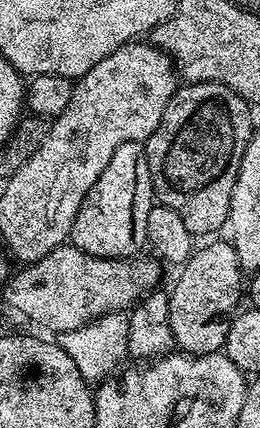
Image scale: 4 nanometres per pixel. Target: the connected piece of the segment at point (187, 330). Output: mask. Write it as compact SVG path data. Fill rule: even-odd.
M214 239L206 248L198 247L193 255L180 265L173 292L168 293L171 318L169 325L174 345L190 356L206 356L221 352L235 313L237 303L243 300L243 269L239 254L228 239Z

